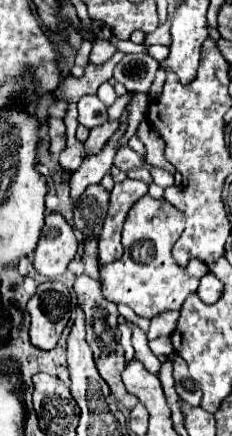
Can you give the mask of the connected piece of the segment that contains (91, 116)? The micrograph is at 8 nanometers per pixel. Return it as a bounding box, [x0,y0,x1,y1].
[79,96,107,128]

